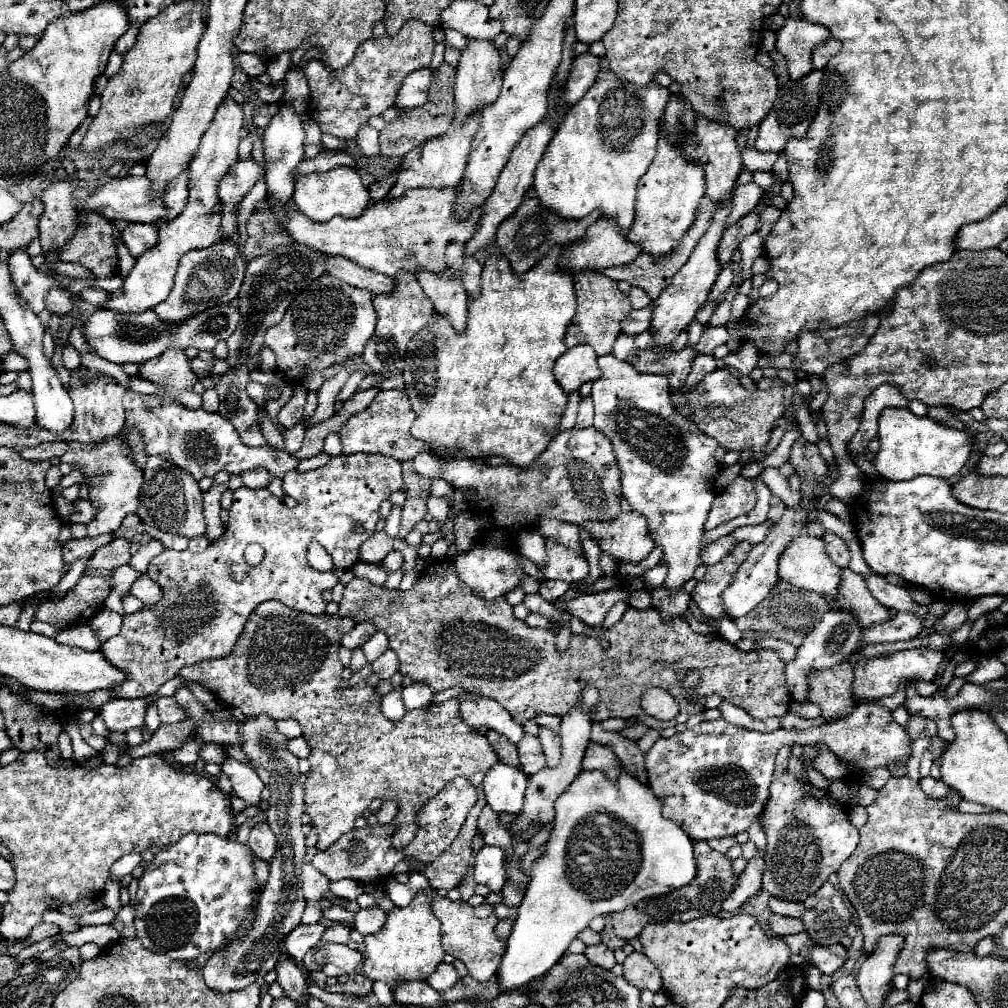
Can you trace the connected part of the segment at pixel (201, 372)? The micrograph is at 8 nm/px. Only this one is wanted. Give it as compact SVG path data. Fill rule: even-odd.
M193 358L191 362L191 370L195 372L195 376L201 380L201 378L207 378L211 374L211 364L213 360L201 360L201 358Z

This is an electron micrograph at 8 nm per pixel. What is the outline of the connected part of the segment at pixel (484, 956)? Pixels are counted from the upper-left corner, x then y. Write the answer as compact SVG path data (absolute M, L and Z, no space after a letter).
M433 890L433 912L441 922L441 936L445 938L445 952L449 952L453 958L461 960L467 966L467 972L477 982L487 982L499 968L505 944L493 936L493 924L497 924L497 916L493 914L493 906L481 904L477 908L471 908L467 902L459 900L453 902L445 896L439 896Z

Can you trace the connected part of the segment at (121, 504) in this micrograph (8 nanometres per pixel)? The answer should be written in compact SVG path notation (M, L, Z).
M109 448L69 450L65 456L61 456L61 462L71 464L87 480L89 502L95 506L95 516L93 516L95 520L87 524L87 538L115 532L127 514L137 512L137 496L143 484L143 470L121 448L119 450L113 450L113 448L111 450Z

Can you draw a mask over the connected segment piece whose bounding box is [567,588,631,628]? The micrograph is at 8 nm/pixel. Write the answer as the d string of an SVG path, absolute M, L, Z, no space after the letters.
M613 588L593 594L581 594L571 600L571 604L567 604L567 612L577 616L587 626L599 628L615 603L629 600L631 593L623 590L626 589Z

